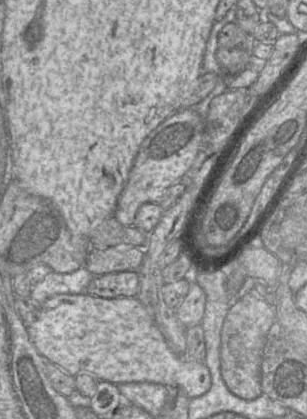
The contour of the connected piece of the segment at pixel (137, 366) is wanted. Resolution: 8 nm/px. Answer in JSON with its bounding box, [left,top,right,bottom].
[27,293,211,399]

